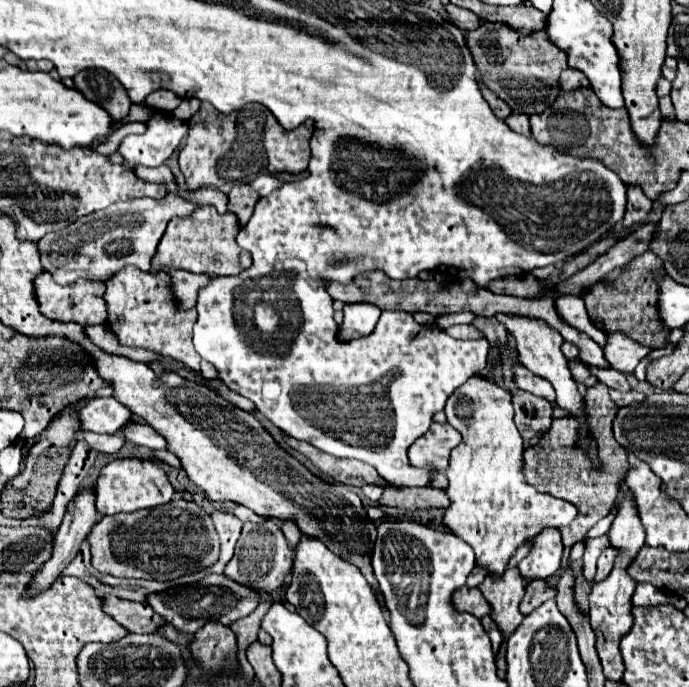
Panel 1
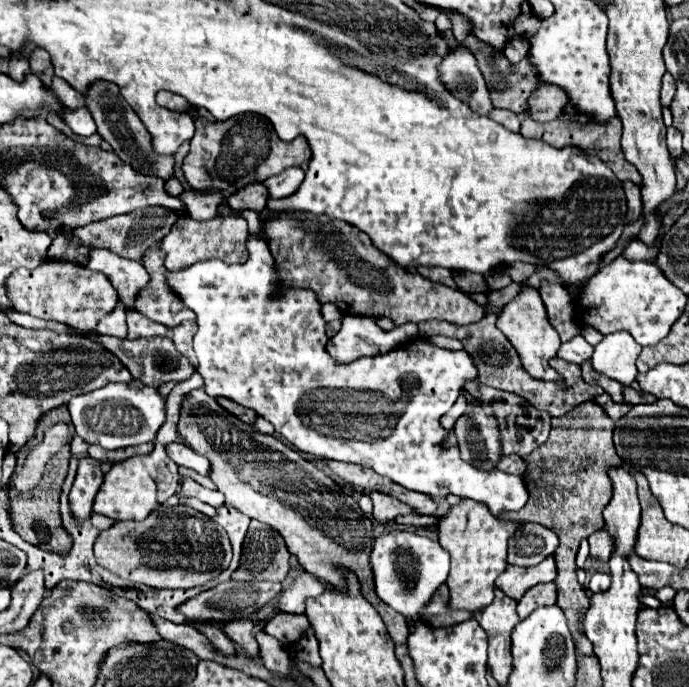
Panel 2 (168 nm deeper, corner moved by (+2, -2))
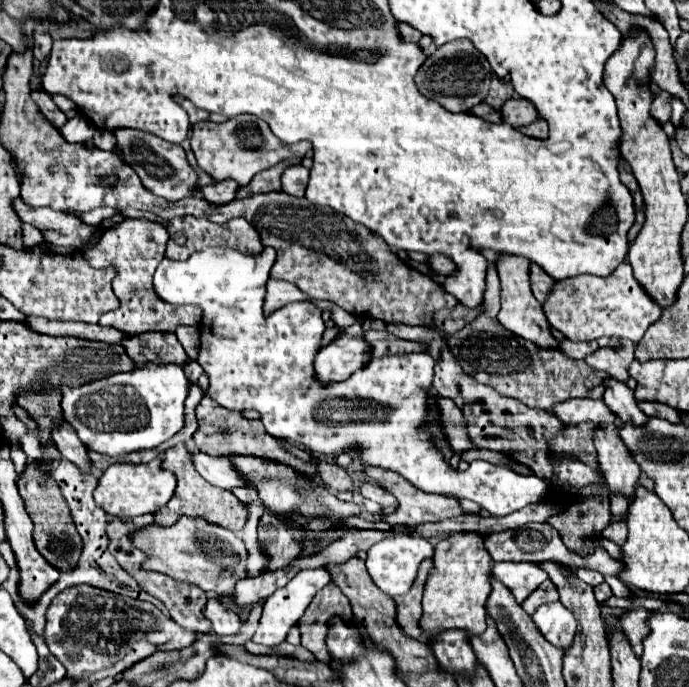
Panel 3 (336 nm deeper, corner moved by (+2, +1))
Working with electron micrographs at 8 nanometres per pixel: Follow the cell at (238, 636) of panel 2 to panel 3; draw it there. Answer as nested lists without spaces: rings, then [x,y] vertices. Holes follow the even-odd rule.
[[[209,597],[207,605],[205,605],[205,617],[211,621],[213,631],[217,635],[233,635],[239,633],[241,629],[241,619],[235,611],[231,611],[229,607],[223,605],[221,599],[217,597]]]

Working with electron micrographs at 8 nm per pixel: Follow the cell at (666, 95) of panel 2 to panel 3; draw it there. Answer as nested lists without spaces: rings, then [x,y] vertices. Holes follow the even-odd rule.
[[[659,91],[657,97],[653,99],[653,105],[651,105],[651,117],[657,119],[661,125],[667,123],[669,121],[669,115],[671,115],[669,99],[671,99],[671,95],[667,91]]]

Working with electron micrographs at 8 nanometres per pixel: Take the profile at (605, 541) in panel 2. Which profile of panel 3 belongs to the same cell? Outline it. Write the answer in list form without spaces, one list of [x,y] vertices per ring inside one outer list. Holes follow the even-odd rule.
[[[611,521],[603,531],[601,531],[603,537],[611,539],[613,543],[617,545],[623,545],[625,543],[625,537],[627,537],[627,529],[625,529],[625,521]]]

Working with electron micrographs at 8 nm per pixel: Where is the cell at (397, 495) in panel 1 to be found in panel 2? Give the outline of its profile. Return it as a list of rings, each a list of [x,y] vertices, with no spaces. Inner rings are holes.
[[[371,492],[371,498],[373,498],[373,518],[381,524],[391,522],[397,514],[411,514],[413,512],[413,508],[409,508],[401,500],[397,500],[393,496],[385,496],[381,492]]]

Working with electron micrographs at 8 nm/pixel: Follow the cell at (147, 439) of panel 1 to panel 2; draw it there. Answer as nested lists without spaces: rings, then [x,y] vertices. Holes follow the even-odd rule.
[[[171,442],[165,446],[167,452],[169,452],[169,458],[179,464],[179,466],[185,466],[185,468],[191,468],[195,472],[199,472],[201,476],[207,476],[209,474],[209,462],[205,456],[199,456],[195,454],[191,448],[187,448],[183,442]]]

